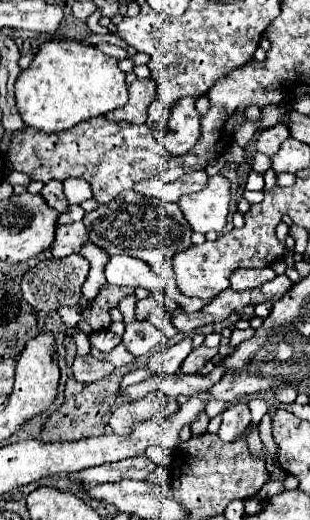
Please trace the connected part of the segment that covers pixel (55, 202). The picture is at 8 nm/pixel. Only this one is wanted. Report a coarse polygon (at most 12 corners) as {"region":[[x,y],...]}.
{"region":[[50,180],[42,188],[42,196],[50,208],[68,210],[64,186]]}

